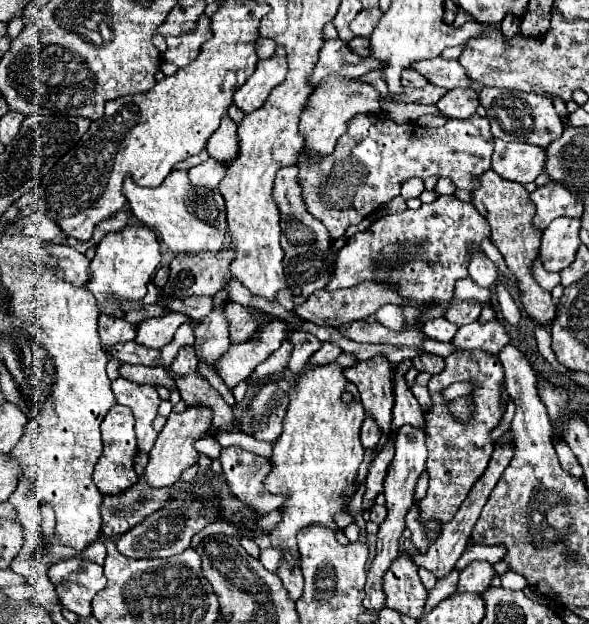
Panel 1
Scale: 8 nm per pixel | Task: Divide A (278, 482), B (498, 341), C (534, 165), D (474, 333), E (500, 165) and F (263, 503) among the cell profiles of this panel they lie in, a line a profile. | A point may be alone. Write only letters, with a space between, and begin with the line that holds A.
A
B D
C E
F

